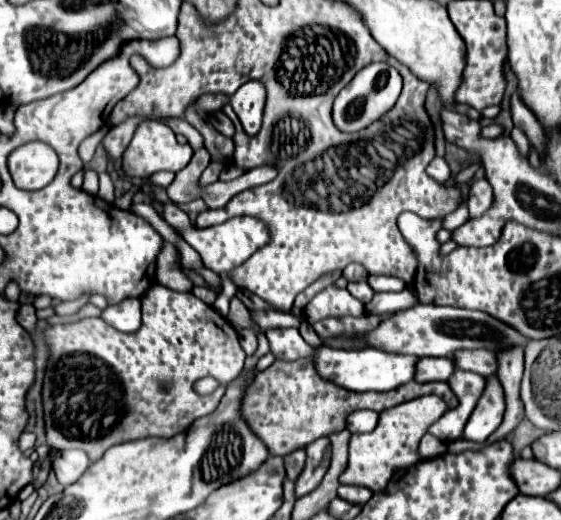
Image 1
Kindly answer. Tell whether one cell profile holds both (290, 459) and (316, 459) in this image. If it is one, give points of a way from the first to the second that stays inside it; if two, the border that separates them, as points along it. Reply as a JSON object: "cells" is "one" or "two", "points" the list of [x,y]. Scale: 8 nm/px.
{"cells":"two","points":[[295,482],[296,479],[299,477],[299,474],[303,471],[306,462],[305,449]]}

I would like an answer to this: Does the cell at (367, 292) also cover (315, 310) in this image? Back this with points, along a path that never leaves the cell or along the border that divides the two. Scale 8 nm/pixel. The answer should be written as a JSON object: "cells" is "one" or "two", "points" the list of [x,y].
{"cells":"two","points":[[346,288],[355,298],[357,298],[357,300],[360,300],[365,305]]}

